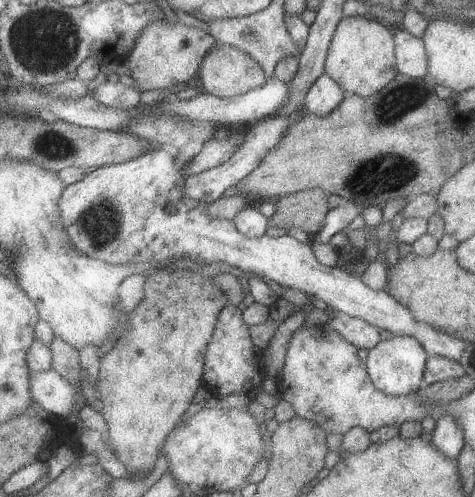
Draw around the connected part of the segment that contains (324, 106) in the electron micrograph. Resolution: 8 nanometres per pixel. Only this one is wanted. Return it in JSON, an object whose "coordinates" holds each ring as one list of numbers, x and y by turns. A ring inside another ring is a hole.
{"coordinates":[[321,74,319,80,311,87,304,104,304,112,329,114,343,100,344,92,327,74]]}

